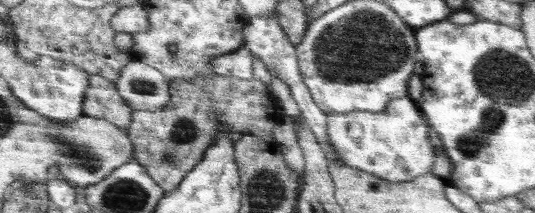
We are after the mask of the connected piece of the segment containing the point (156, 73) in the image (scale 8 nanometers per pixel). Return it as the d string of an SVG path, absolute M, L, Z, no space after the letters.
M134 59L117 82L121 95L134 110L159 111L170 105L173 91L159 69Z

